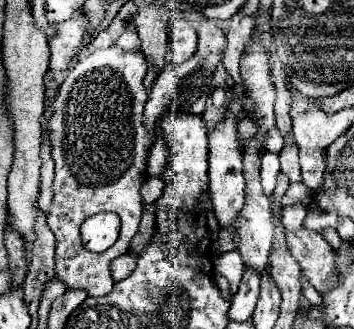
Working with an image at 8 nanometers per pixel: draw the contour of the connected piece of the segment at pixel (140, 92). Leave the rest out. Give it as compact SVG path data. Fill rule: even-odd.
M112 46L112 48L106 48L106 50L94 50L90 52L84 60L80 60L76 64L74 70L68 72L66 80L62 82L60 90L58 90L58 98L54 100L54 116L50 120L50 138L52 138L52 160L54 160L54 184L52 184L52 190L54 190L54 200L52 200L52 208L50 208L50 214L48 214L48 226L50 230L54 232L56 236L56 276L62 284L66 284L66 288L74 288L74 290L86 290L88 296L106 296L112 292L112 286L114 286L114 278L110 274L110 264L114 258L130 252L130 240L134 238L134 234L138 232L138 224L140 224L140 216L142 216L142 196L140 196L140 184L146 180L146 160L148 160L148 152L150 152L150 146L152 146L152 140L150 140L150 134L146 132L146 124L144 124L144 104L148 100L148 92L142 84L146 76L146 60L142 56L142 52L124 52L122 48L118 46ZM98 212L114 212L118 214L122 226L120 226L120 236L116 240L116 244L112 248L108 248L106 252L102 254L96 254L96 252L90 252L82 246L82 240L80 240L80 224L88 218L88 216L94 216Z

